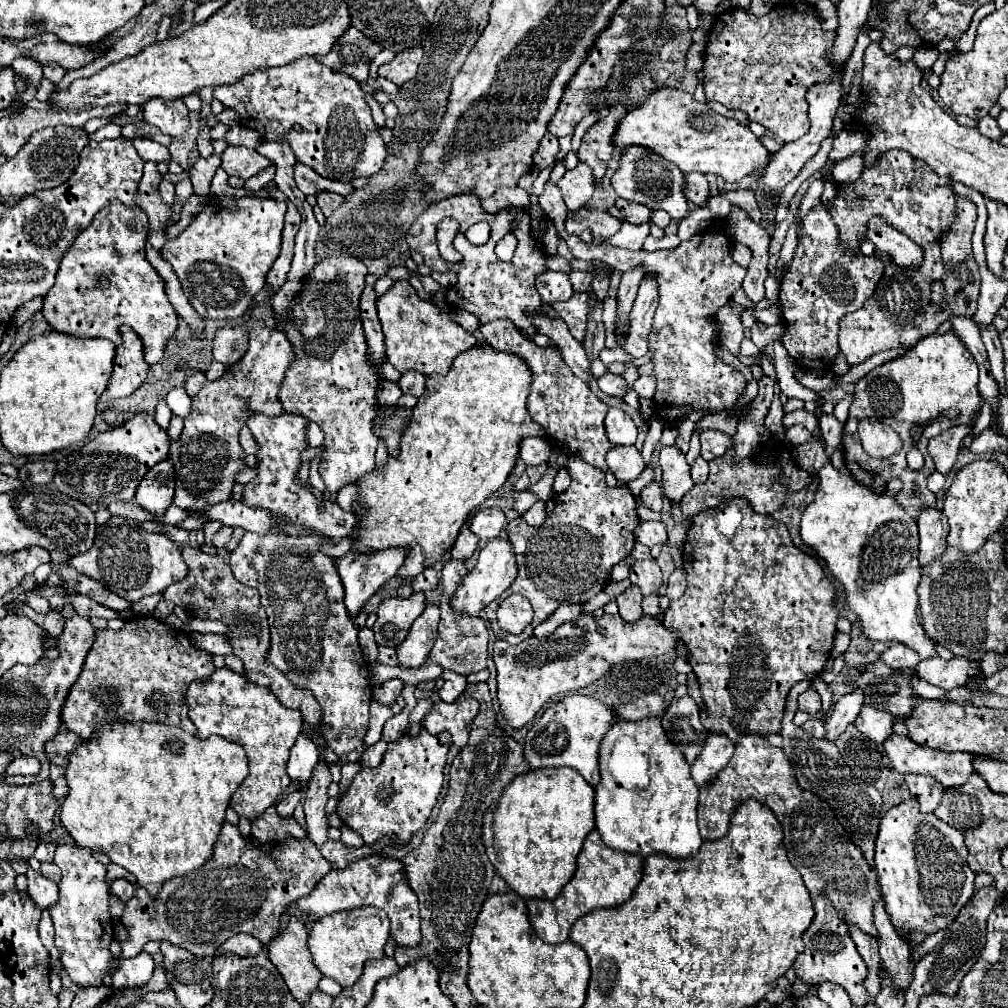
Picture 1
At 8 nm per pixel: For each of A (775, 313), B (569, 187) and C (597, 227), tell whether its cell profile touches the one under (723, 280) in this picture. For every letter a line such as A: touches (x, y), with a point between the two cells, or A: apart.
A: apart
B: touches (562, 198)
C: touches (565, 226)

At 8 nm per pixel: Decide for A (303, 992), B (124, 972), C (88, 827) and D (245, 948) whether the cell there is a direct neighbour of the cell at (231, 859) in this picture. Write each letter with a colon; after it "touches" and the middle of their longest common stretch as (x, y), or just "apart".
A: touches (273, 936)
B: touches (128, 958)
C: touches (188, 871)
D: touches (237, 934)

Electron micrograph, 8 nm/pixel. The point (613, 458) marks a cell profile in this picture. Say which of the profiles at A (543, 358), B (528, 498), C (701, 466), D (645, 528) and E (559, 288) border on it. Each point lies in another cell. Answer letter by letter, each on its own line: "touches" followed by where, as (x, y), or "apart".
A: touches (605, 459)
B: apart
C: apart
D: apart
E: apart

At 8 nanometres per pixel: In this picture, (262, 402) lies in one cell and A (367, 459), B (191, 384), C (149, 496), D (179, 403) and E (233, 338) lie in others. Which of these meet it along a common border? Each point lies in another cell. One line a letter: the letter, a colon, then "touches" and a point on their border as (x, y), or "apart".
A: touches (287, 368)
B: touches (200, 389)
C: touches (174, 478)
D: touches (190, 408)
E: touches (245, 352)

